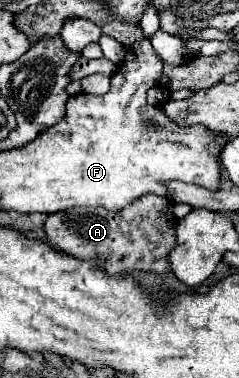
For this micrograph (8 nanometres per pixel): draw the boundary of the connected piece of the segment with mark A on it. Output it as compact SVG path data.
M144 194L130 202L122 210L106 210L106 208L70 208L64 212L54 212L44 222L46 242L78 260L96 260L110 276L114 274L130 274L130 272L154 272L154 274L166 274L170 270L168 264L168 252L174 246L174 226L176 216L172 212L174 204L168 198L156 196L156 194Z

